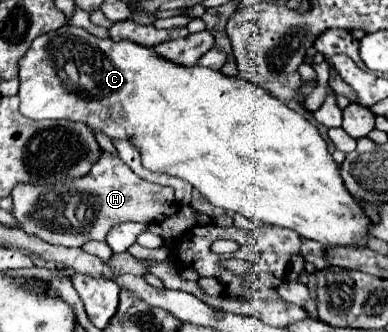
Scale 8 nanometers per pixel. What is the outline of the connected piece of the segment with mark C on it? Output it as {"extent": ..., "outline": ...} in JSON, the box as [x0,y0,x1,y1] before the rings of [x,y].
{"extent":[19,26,371,246],"outline":[[[61,26],[55,32],[47,32],[47,34],[39,36],[31,44],[29,52],[19,60],[19,82],[21,82],[21,86],[19,86],[19,100],[21,100],[19,112],[25,118],[31,118],[31,120],[63,118],[63,120],[73,120],[73,122],[85,122],[87,126],[105,132],[111,140],[113,138],[125,138],[133,146],[139,148],[145,168],[149,168],[153,172],[163,172],[163,174],[171,174],[171,176],[187,180],[213,206],[219,206],[219,208],[223,208],[227,212],[243,214],[245,218],[253,220],[255,224],[273,224],[273,226],[281,226],[281,228],[291,228],[301,238],[321,242],[323,246],[355,246],[361,240],[369,238],[369,234],[371,234],[369,232],[371,220],[365,216],[363,208],[353,200],[353,196],[343,186],[343,178],[339,174],[339,166],[333,160],[333,156],[329,154],[327,144],[321,138],[317,126],[311,124],[299,112],[291,110],[287,104],[283,104],[281,100],[273,98],[269,92],[261,90],[259,86],[255,86],[251,82],[245,82],[245,80],[239,80],[239,78],[227,78],[221,72],[211,70],[211,68],[203,68],[203,66],[183,68],[179,64],[171,64],[171,62],[159,60],[151,48],[139,48],[137,44],[127,44],[127,40],[123,40],[121,44],[115,44],[113,40],[99,40],[97,36],[89,36],[87,30],[77,28],[77,26]]]}

